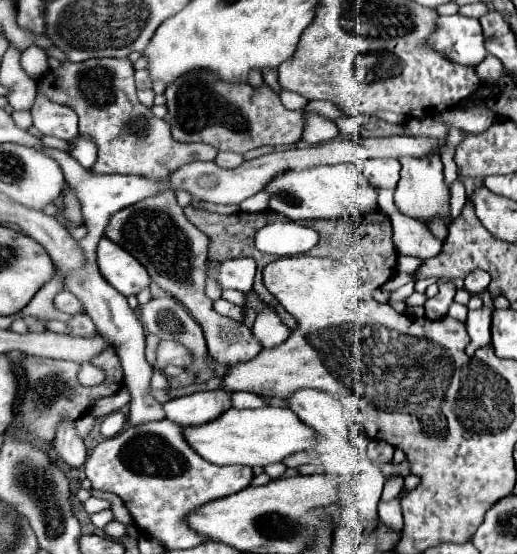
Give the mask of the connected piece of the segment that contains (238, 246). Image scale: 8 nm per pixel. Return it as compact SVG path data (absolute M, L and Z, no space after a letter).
M185 207L185 215L187 219L199 227L209 239L211 239L208 251L208 258L213 261L225 261L225 259L232 259L247 255L247 257L253 257L257 261L257 281L255 281L255 287L253 291L265 301L265 303L271 303L275 307L275 311L281 315L283 323L287 327L295 327L297 325L297 319L285 311L285 307L265 289L263 281L261 281L261 271L263 271L263 253L259 253L253 245L253 239L255 239L255 231L259 229L259 225L265 225L265 221L275 221L277 215L273 211L261 211L261 213L235 213L235 215L219 215L219 213L209 213L209 211L201 211L201 209L195 209L195 207Z

